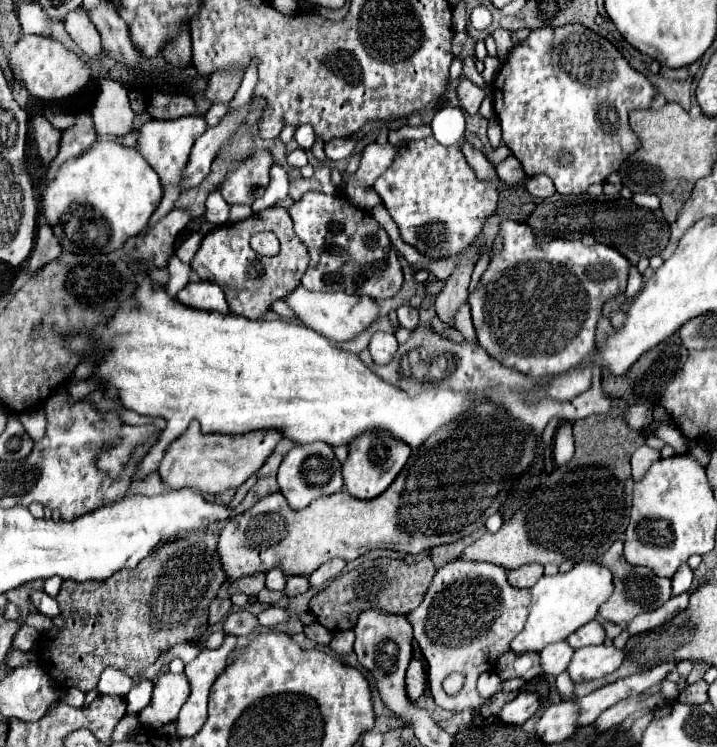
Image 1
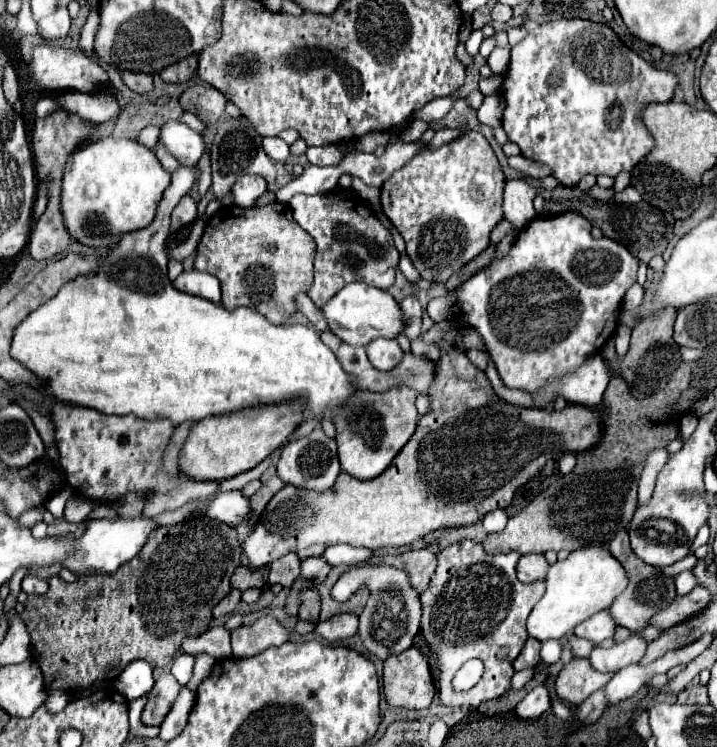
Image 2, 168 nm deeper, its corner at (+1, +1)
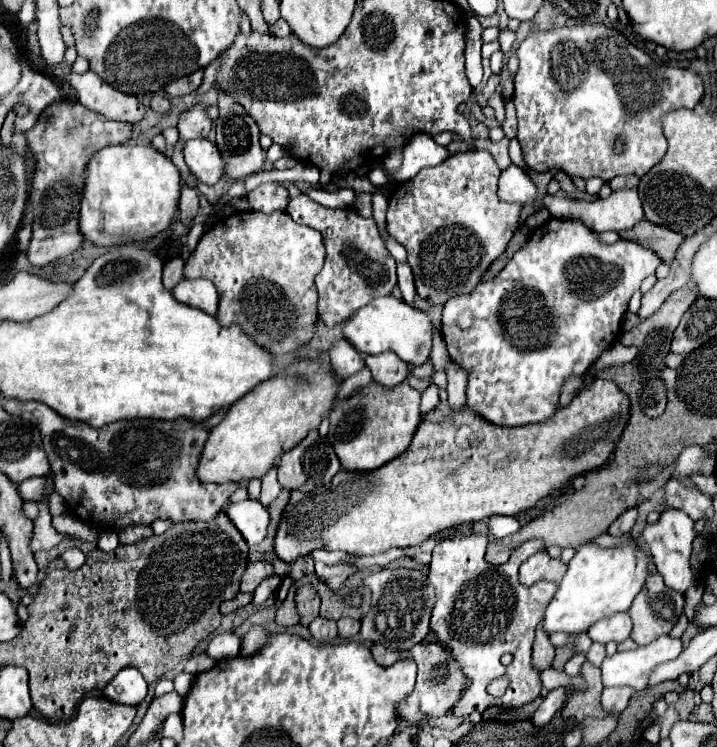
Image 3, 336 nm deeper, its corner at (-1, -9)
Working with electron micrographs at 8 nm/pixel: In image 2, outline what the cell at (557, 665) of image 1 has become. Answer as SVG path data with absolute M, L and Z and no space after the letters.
M568 637L570 645L572 645L572 653L576 657L588 657L590 651L594 649L594 643L588 639L578 639L578 637Z

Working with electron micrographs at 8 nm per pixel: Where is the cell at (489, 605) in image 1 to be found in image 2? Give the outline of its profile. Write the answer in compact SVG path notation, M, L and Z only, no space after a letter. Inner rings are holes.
M476 541L454 543L442 549L436 559L438 567L428 589L422 593L420 629L440 661L438 695L444 705L478 707L482 701L500 697L512 689L512 661L518 657L528 639L526 619L532 607L542 599L546 583L520 583L516 577L516 563L520 559L518 551L488 555ZM500 647L508 649L506 661L496 659L496 651ZM472 657L484 661L484 675L470 691L454 693L452 677L464 665L464 661Z

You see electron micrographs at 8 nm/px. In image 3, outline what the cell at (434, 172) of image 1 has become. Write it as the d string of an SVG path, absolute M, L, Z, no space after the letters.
M474 149L450 155L444 163L436 167L426 167L414 179L402 183L390 193L386 229L390 237L394 237L400 245L406 247L408 265L412 267L416 281L416 293L428 303L444 305L450 297L472 293L482 273L490 267L494 259L504 253L508 241L512 239L522 207L498 199L498 177L500 169L494 157L486 149Z

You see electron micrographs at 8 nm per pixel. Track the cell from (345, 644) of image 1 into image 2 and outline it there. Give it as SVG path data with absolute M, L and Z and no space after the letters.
M342 613L342 615L330 617L328 621L320 621L314 629L314 633L318 633L330 643L352 637L356 631L358 631L358 617L352 613Z

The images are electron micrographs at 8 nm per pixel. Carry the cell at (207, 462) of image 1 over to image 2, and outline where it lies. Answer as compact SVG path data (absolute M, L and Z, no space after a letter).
M298 399L278 405L240 409L236 413L226 413L218 417L212 415L198 421L192 427L178 455L180 471L186 473L188 477L194 477L196 481L224 481L256 467L274 449L282 447L292 437L292 433L304 419L302 407L304 407L302 401Z

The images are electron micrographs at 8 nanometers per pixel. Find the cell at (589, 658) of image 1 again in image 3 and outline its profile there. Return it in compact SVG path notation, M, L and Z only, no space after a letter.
M668 635L652 641L646 647L638 647L634 651L616 653L606 657L602 663L602 683L604 685L628 685L632 689L644 689L648 681L648 671L652 671L658 663L676 659L682 651L680 639L672 639Z

